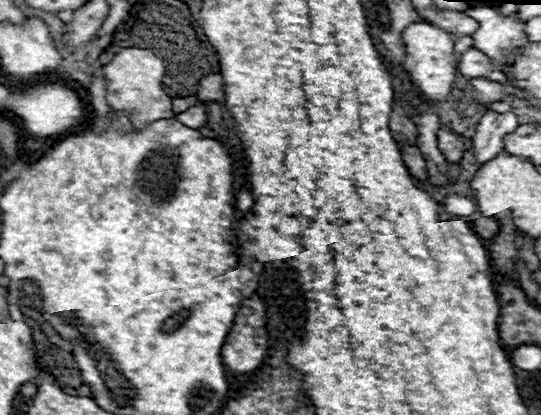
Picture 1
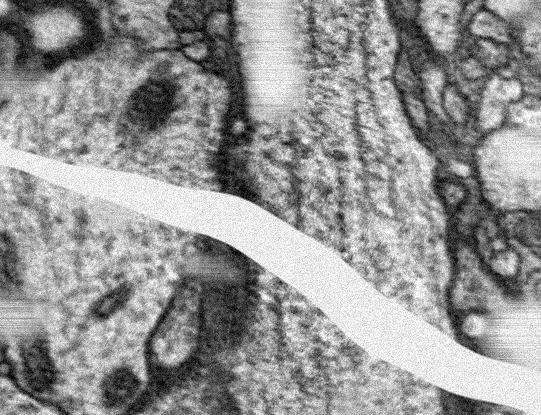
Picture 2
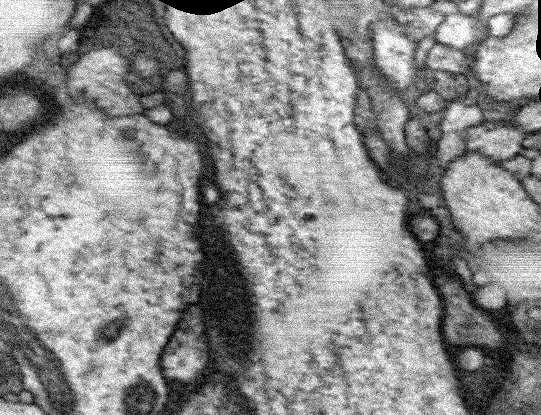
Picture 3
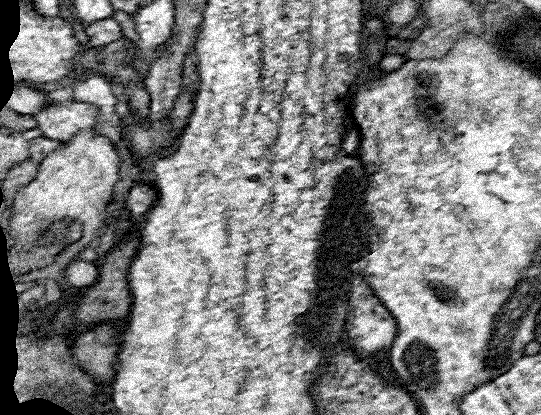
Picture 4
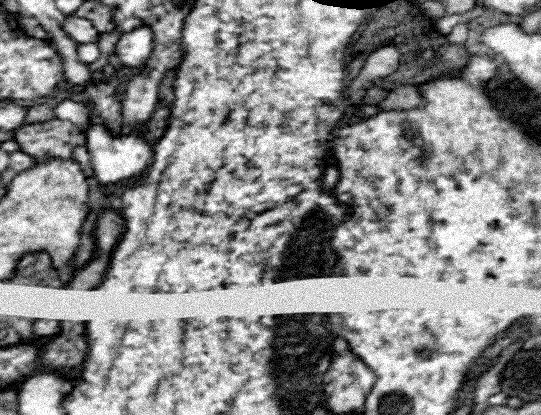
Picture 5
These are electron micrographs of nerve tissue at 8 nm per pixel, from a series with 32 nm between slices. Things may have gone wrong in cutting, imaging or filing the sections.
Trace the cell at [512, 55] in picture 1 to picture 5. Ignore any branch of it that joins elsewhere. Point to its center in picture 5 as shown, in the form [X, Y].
[76, 29]

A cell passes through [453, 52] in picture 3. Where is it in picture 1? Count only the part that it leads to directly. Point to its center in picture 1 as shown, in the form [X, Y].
[472, 63]

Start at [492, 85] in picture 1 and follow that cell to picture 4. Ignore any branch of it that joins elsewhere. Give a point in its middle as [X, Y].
[117, 53]

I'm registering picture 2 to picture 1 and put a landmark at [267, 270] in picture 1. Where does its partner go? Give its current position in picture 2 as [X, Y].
[211, 248]

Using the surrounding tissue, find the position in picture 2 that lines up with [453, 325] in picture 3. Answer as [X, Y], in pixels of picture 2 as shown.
[462, 289]

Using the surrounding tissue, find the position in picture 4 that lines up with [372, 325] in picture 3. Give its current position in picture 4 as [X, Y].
[200, 291]

